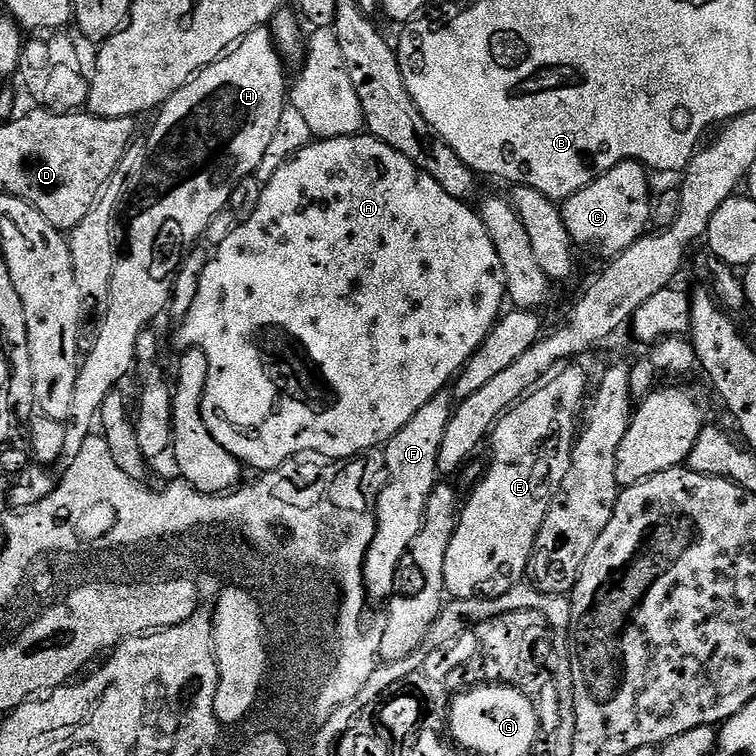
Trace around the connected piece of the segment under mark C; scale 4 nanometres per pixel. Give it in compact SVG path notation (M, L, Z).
M627 160L563 201L566 230L573 245L580 247L581 244L584 248L601 252L607 258L615 258L645 235L649 231L654 211L654 196L651 196L648 176L649 169L644 165L637 160Z

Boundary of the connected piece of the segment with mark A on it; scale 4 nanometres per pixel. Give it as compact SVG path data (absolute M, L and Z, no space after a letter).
M367 134L335 136L329 140L320 138L306 145L304 149L285 162L269 184L263 185L258 208L253 213L247 213L245 219L241 219L237 223L234 231L224 242L215 245L208 264L204 267L203 274L200 275L194 302L183 317L184 325L180 328L180 344L181 349L200 348L208 356L210 374L202 398L202 418L205 419L210 434L220 446L224 446L236 460L240 461L241 465L248 467L249 464L252 468L260 468L256 470L277 468L303 452L326 456L329 460L346 460L367 454L377 446L387 444L388 439L394 434L398 434L398 430L402 430L402 426L406 426L406 422L410 422L410 418L414 418L414 414L418 414L418 410L422 410L422 406L426 406L426 402L430 402L438 393L445 391L453 383L454 377L463 368L464 363L475 354L478 346L482 346L484 339L492 333L492 328L502 315L502 309L505 307L503 304L506 304L508 287L502 270L502 258L498 258L498 250L494 250L494 242L490 242L490 234L486 234L486 226L480 221L479 211L471 203L458 198L450 198L450 194L446 194L446 190L442 190L442 186L438 186L438 182L434 178L430 178L430 174L420 172L418 166L414 166L414 162L410 162L410 158L398 154L398 150L386 146L386 142L376 140Z

